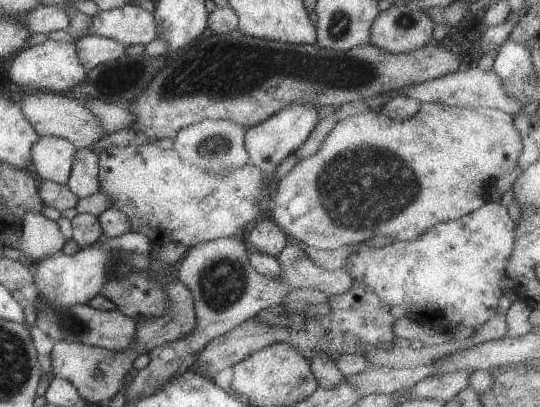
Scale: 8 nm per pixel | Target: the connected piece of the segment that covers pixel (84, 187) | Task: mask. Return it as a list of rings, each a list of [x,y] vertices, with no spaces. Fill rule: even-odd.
[[[79,148],[73,158],[71,174],[67,180],[71,193],[81,200],[92,196],[99,189],[98,184],[98,157],[88,148]]]

